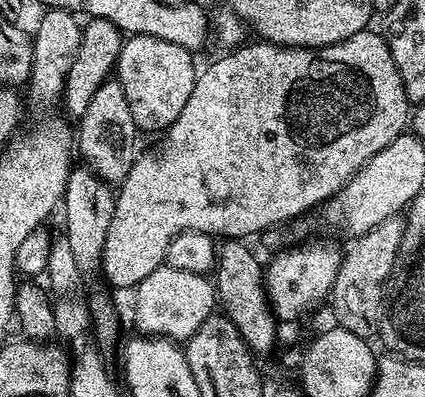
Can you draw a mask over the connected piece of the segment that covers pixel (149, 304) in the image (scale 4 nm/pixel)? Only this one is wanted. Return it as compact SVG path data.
M161 264L154 274L146 274L134 289L136 301L132 312L136 315L137 333L167 338L173 342L186 342L202 326L207 316L213 315L218 304L216 285L208 276L186 274L186 270L174 270L169 264Z

